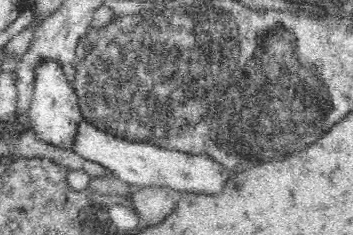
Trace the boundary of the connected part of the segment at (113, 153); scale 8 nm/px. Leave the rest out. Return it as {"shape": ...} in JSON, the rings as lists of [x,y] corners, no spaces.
{"shape":[[[85,117],[78,121],[71,149],[83,159],[110,169],[124,183],[138,187],[166,185],[183,193],[220,193],[228,179],[225,166],[209,157],[200,157],[180,150],[163,150],[161,146],[150,145],[149,142],[126,141],[126,138],[104,133],[86,121]]]}

